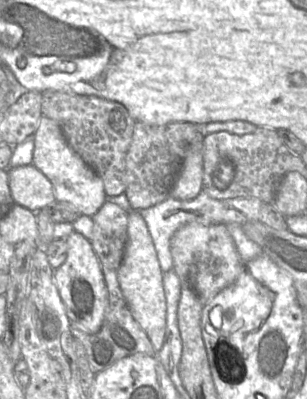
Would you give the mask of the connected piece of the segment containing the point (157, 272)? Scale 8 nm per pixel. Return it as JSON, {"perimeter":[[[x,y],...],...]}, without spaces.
{"perimeter":[[[128,211],[127,241],[118,269],[118,282],[134,320],[147,334],[156,353],[163,345],[166,325],[162,275],[153,240],[144,218],[137,211]]]}

